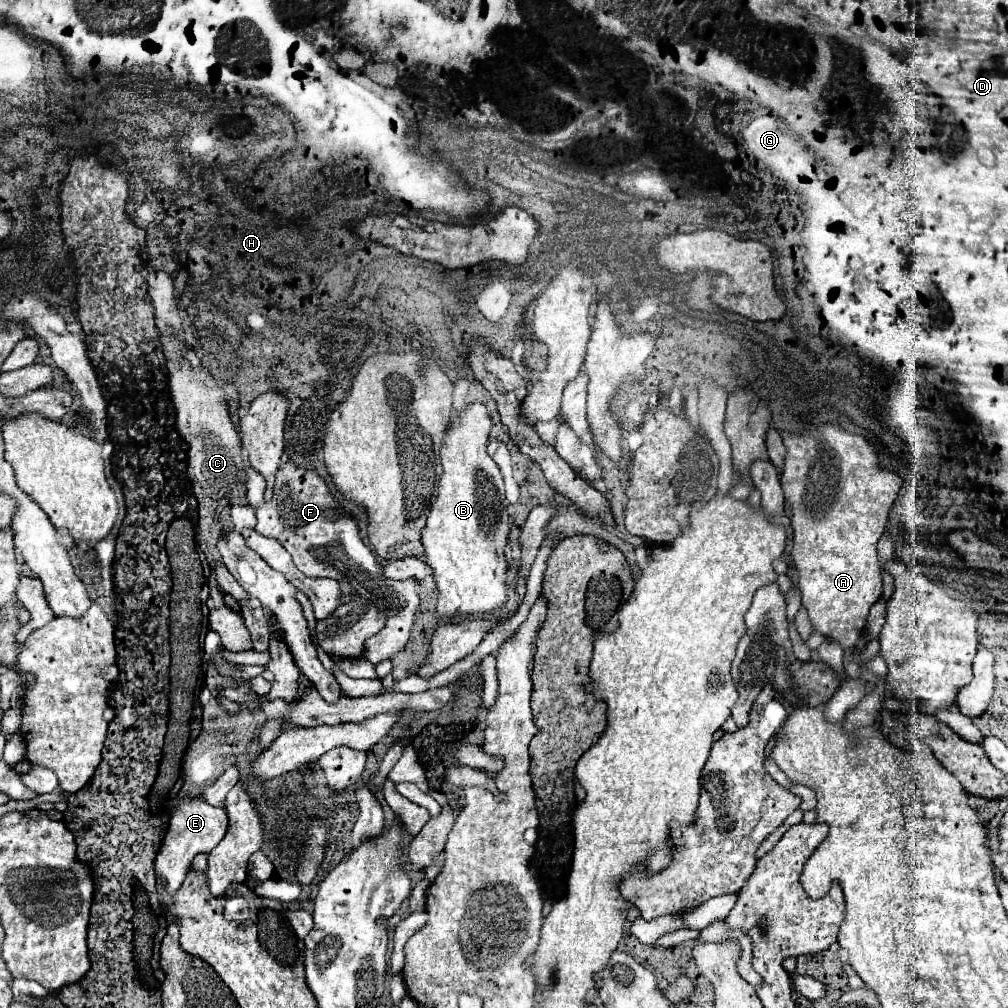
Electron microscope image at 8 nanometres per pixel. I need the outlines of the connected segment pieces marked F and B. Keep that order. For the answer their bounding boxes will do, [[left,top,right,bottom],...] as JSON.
[[246,462,420,664],[422,404,510,618]]

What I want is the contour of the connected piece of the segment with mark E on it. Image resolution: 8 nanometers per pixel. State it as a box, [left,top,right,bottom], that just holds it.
[154,798,228,896]

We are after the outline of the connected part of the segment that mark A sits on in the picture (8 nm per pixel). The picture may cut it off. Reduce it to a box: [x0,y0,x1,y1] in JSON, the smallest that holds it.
[782,424,902,650]

